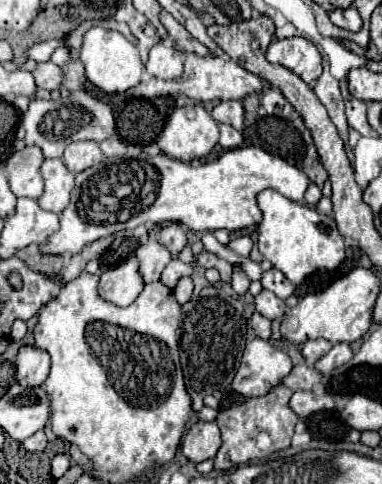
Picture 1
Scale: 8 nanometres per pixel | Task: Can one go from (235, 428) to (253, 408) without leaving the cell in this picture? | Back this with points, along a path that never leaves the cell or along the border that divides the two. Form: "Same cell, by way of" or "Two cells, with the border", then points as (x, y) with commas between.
Same cell, by way of (245, 432)

